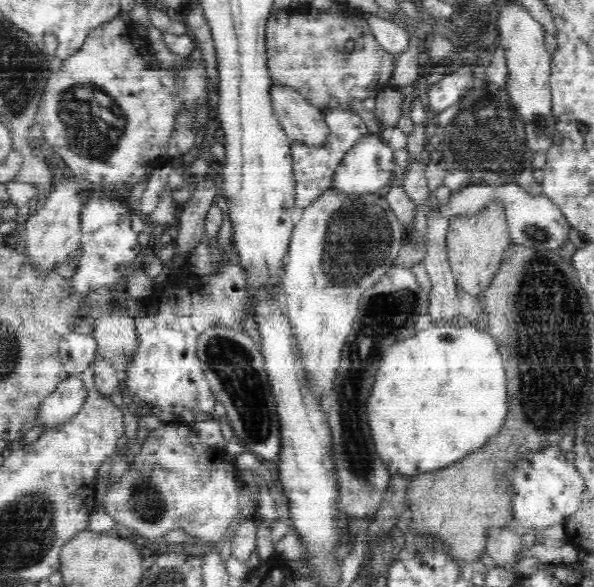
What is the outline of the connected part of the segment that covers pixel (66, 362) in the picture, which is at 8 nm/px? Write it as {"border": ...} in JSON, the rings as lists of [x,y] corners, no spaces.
{"border":[[[68,333],[59,338],[59,357],[69,374],[80,374],[94,363],[97,343],[92,335]]]}

